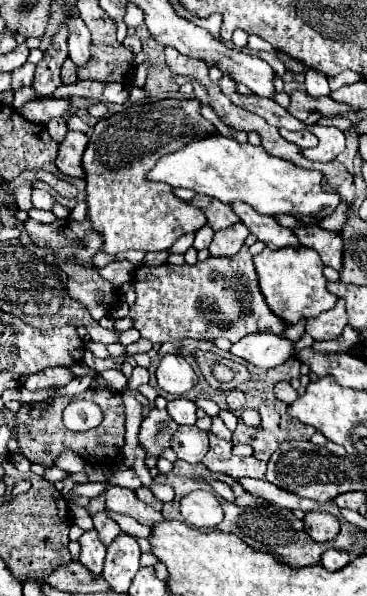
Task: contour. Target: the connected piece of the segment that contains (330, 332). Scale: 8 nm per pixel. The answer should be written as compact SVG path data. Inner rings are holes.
M337 301L337 305L319 317L307 319L305 333L309 333L315 341L327 341L337 339L347 325L347 313L345 313L345 301Z

